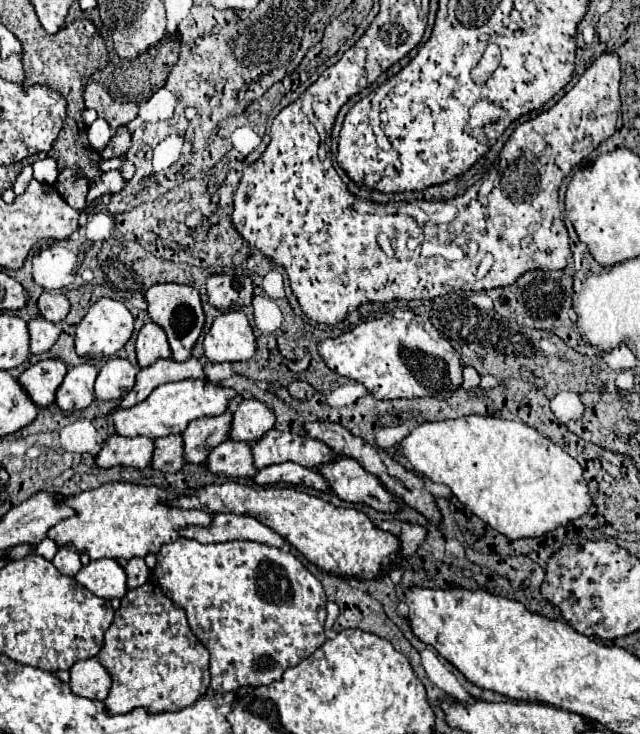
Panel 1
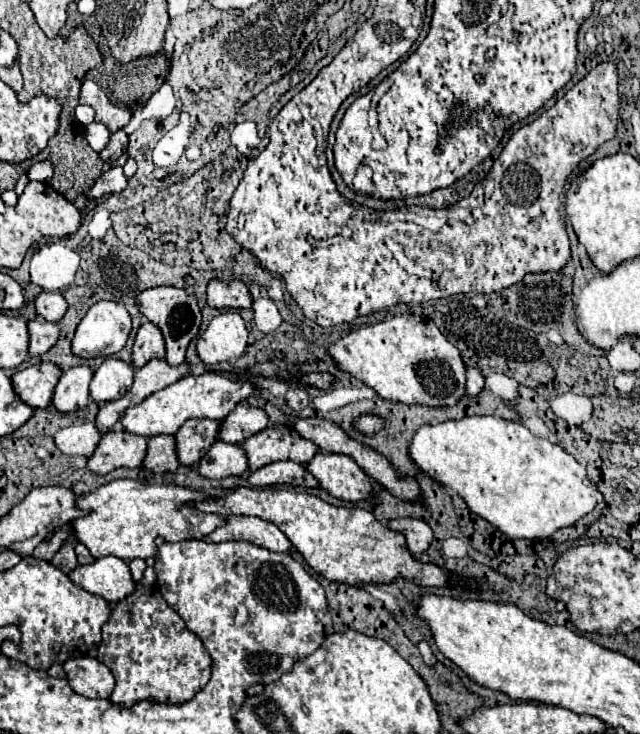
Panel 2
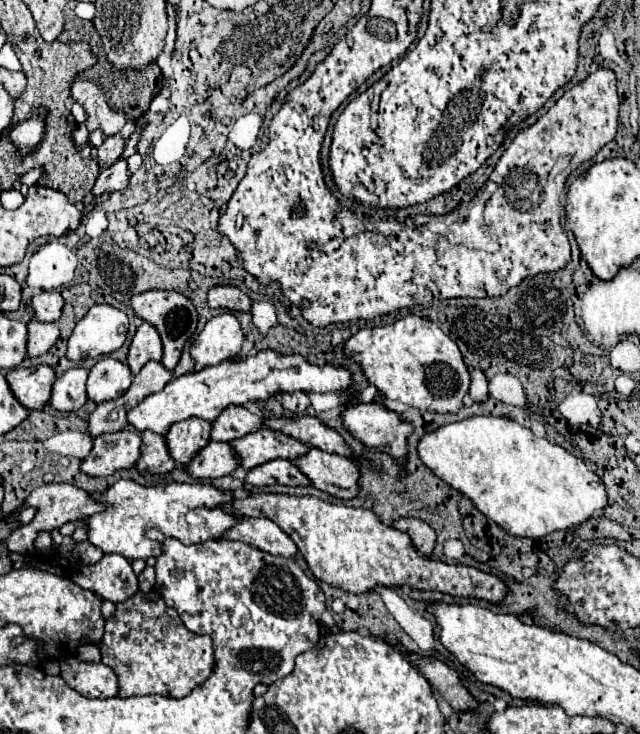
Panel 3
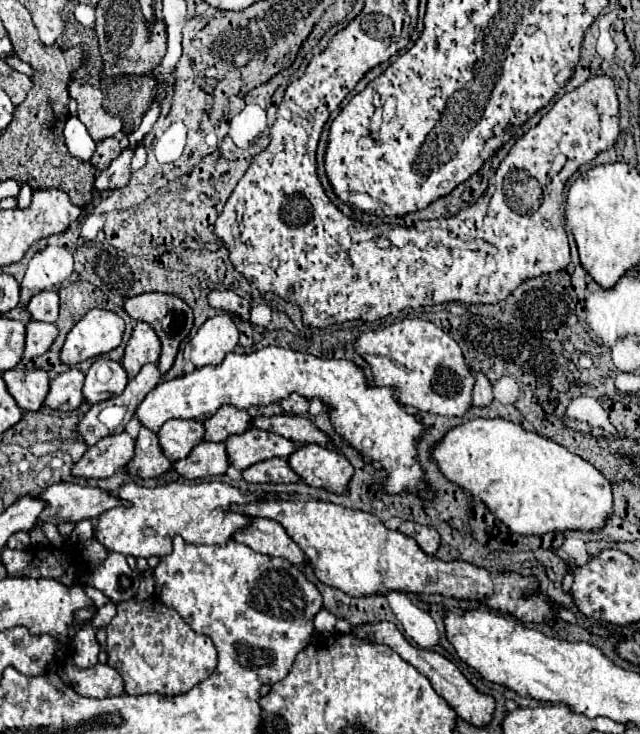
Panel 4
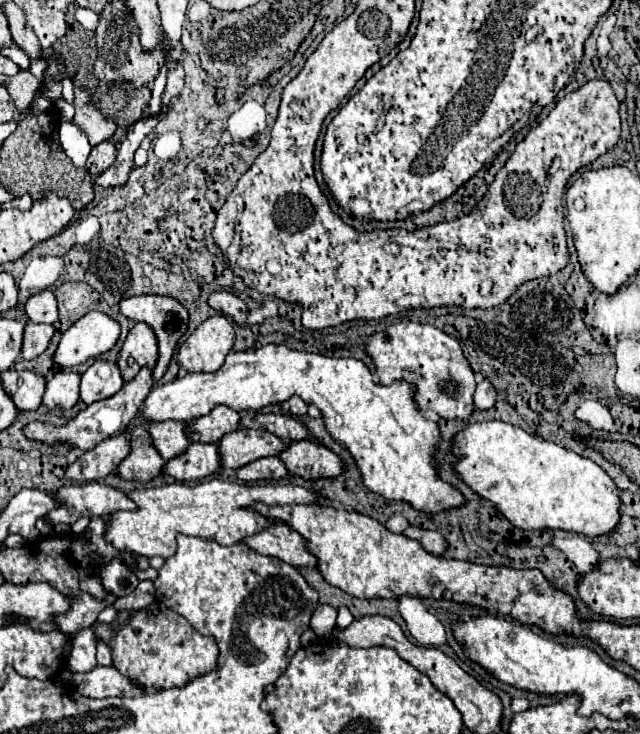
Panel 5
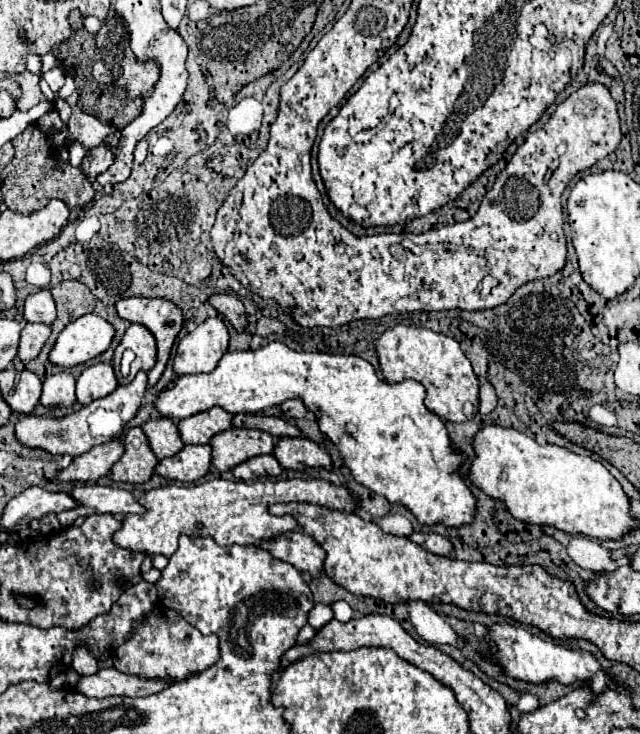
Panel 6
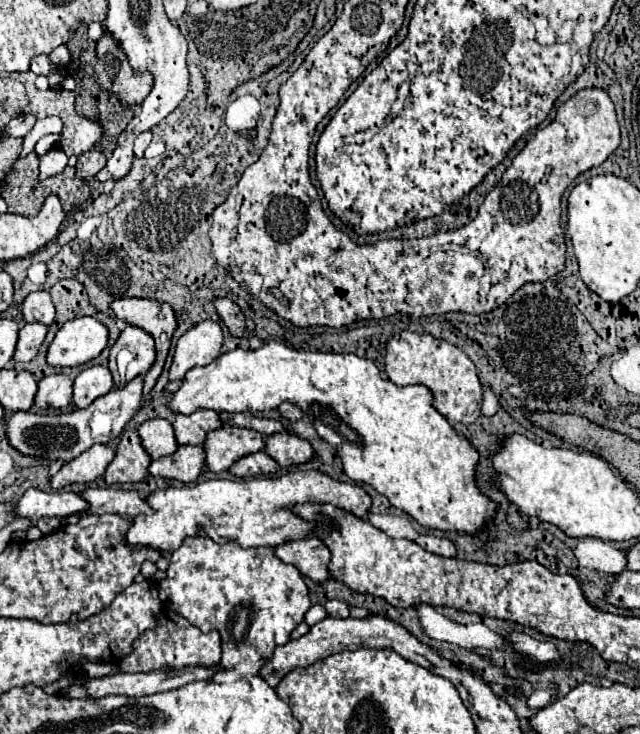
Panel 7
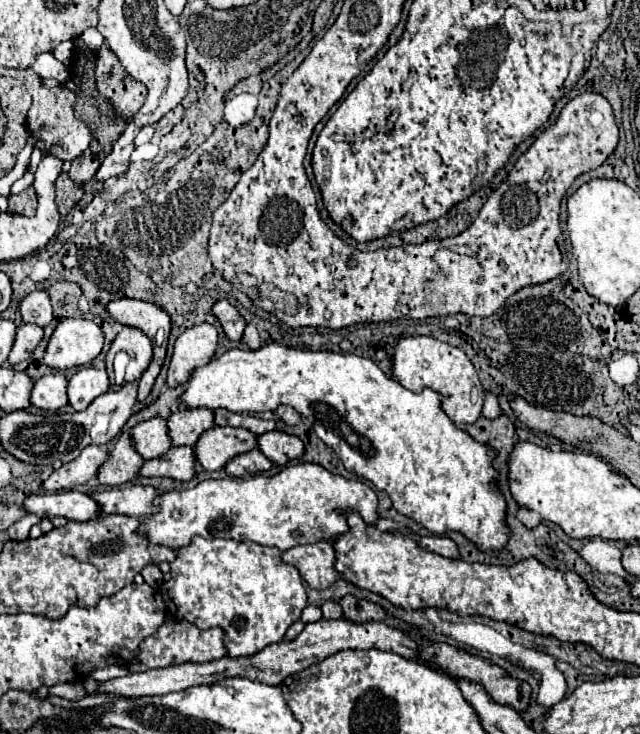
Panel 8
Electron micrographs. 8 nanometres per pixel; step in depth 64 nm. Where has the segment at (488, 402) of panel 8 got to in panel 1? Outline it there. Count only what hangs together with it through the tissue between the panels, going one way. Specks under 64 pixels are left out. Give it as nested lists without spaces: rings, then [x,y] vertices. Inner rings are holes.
[[[464,366],[464,382],[462,382],[462,388],[464,390],[474,390],[478,386],[480,386],[480,374],[472,366]]]

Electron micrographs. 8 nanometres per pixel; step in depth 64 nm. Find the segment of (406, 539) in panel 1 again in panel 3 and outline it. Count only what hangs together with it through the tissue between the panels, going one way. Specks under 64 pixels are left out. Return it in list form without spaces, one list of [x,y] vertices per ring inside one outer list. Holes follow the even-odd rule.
[[[400,518],[400,520],[394,522],[394,528],[400,530],[400,532],[406,532],[412,538],[416,550],[422,556],[430,556],[432,554],[432,550],[436,546],[436,532],[428,524],[424,524],[422,520]]]

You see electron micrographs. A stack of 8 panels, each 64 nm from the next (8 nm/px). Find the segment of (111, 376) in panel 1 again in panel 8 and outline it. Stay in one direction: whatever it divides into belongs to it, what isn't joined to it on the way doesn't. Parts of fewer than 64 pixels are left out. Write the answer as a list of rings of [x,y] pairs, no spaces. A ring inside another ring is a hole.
[[[80,368],[68,380],[68,402],[74,410],[86,410],[94,398],[110,390],[108,374],[104,368]]]

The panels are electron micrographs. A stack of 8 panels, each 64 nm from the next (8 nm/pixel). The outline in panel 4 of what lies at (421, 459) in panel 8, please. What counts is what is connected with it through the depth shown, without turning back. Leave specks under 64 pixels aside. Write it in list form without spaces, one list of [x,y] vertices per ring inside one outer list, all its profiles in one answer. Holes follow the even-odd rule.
[[[266,346],[258,352],[252,354],[236,354],[230,352],[222,364],[218,366],[204,366],[198,368],[190,374],[184,374],[180,378],[168,380],[158,384],[138,406],[136,416],[140,418],[140,422],[150,428],[152,432],[158,432],[158,428],[172,420],[172,418],[182,418],[182,420],[208,420],[222,404],[230,404],[234,408],[240,410],[248,410],[250,406],[266,406],[272,402],[280,402],[284,398],[288,398],[292,392],[304,396],[306,400],[312,398],[320,398],[328,408],[330,408],[330,422],[334,426],[334,432],[340,434],[354,450],[358,450],[364,460],[368,460],[368,464],[374,470],[382,470],[386,472],[386,480],[384,482],[374,482],[374,490],[376,492],[384,492],[384,494],[402,494],[402,492],[410,492],[416,494],[420,500],[424,502],[432,502],[434,500],[434,492],[428,488],[424,470],[418,462],[418,440],[424,434],[424,424],[410,412],[406,412],[404,404],[400,404],[394,398],[394,388],[380,388],[380,386],[370,386],[362,368],[350,360],[324,360],[324,358],[316,358],[312,354],[302,354],[296,350],[288,350],[288,348],[280,348],[280,346]]]

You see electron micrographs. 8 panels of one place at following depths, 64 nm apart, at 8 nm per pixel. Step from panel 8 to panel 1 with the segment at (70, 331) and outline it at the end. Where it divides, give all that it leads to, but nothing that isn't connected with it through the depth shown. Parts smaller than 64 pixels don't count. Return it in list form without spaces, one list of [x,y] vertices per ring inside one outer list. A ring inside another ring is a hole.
[[[100,298],[76,328],[76,354],[86,360],[110,358],[130,340],[132,330],[134,330],[134,318],[130,310],[122,302],[116,302],[112,298]]]

